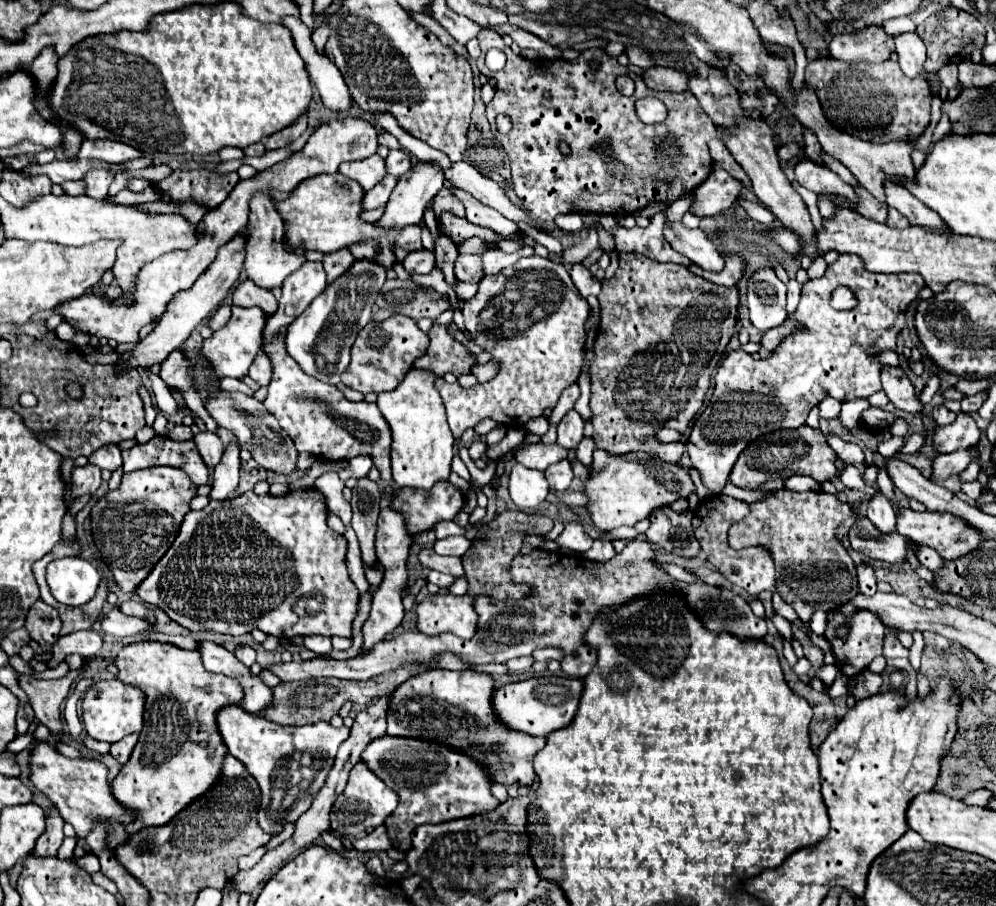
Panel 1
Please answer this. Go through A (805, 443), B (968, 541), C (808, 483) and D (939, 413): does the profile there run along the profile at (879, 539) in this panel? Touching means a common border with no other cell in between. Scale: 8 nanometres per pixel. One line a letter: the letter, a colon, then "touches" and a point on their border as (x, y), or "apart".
A: apart
B: touches (900, 534)
C: apart
D: apart

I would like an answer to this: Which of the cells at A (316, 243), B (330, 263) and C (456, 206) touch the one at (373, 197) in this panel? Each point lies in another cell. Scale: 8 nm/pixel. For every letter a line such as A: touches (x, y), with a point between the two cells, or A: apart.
A: touches (361, 201)
B: apart
C: apart

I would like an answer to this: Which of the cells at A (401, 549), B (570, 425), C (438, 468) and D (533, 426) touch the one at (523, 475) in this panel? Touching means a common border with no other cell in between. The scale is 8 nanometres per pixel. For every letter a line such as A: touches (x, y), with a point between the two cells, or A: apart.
A: apart
B: apart
C: apart
D: apart

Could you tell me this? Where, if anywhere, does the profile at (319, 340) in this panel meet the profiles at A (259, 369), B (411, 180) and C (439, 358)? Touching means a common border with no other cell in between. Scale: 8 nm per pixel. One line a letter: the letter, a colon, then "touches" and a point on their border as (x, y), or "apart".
A: apart
B: touches (380, 262)
C: apart

